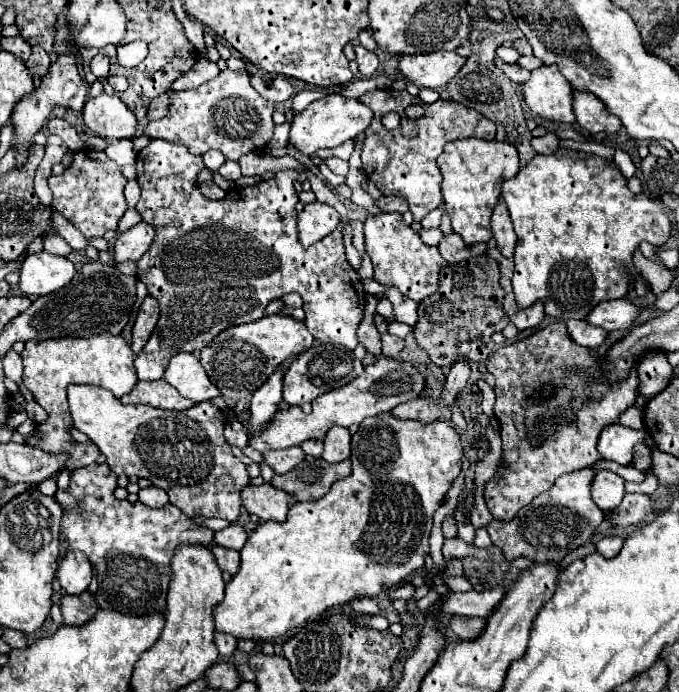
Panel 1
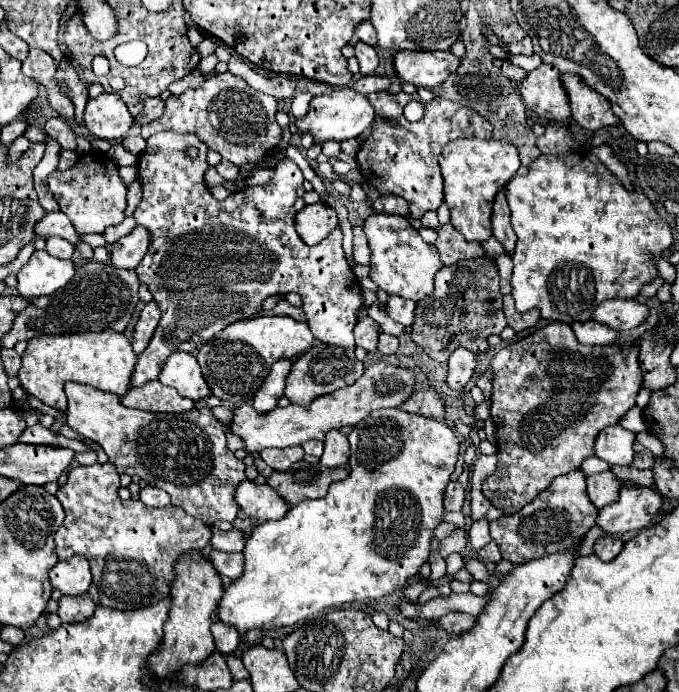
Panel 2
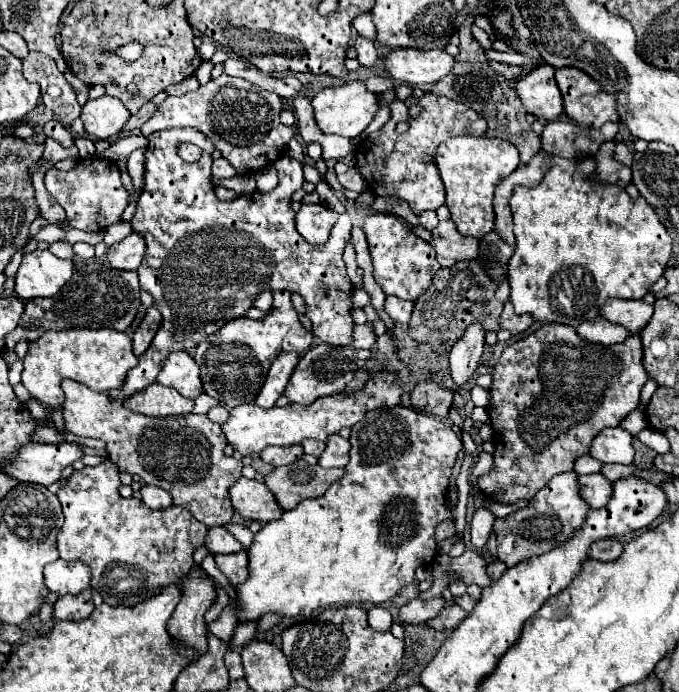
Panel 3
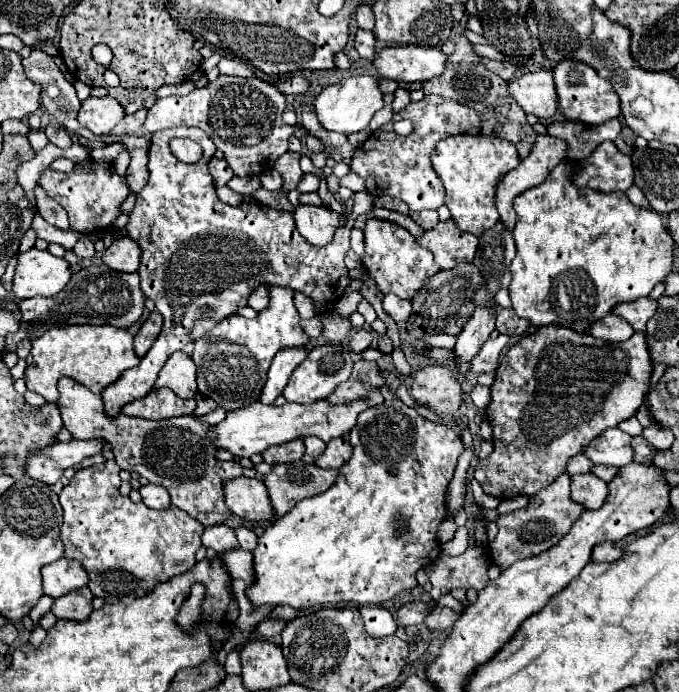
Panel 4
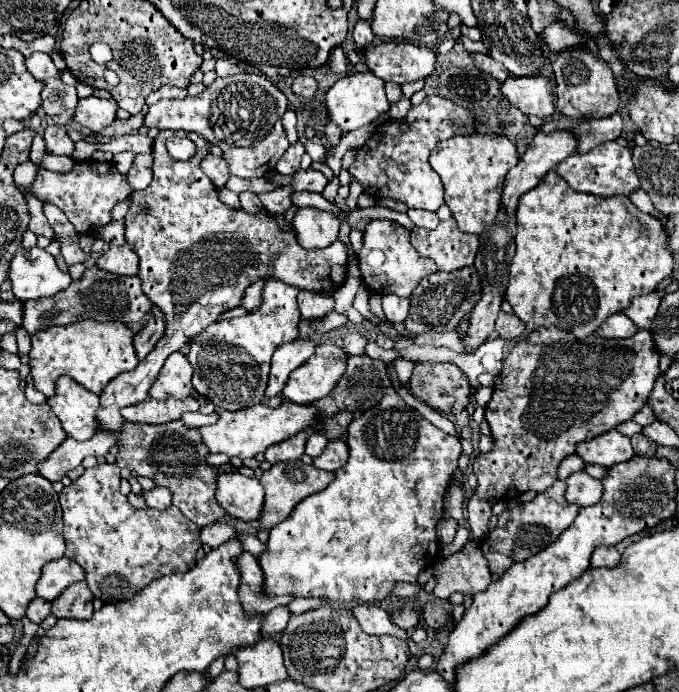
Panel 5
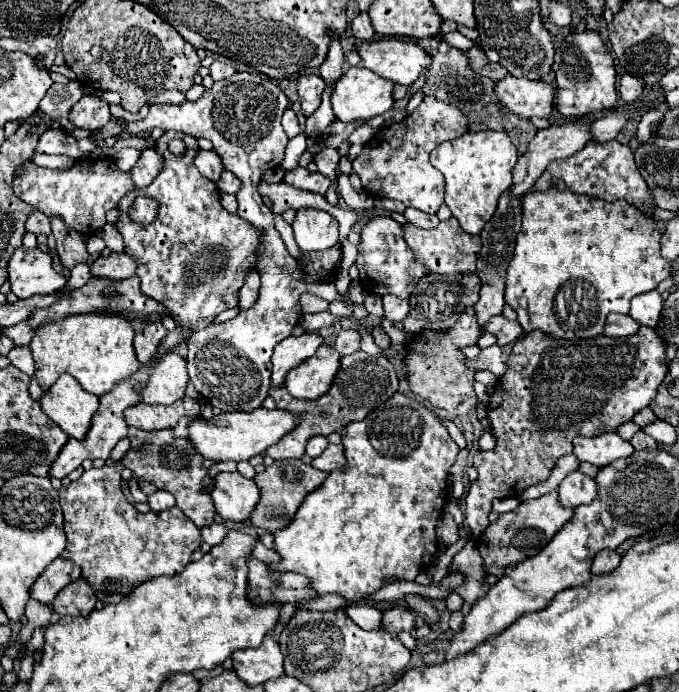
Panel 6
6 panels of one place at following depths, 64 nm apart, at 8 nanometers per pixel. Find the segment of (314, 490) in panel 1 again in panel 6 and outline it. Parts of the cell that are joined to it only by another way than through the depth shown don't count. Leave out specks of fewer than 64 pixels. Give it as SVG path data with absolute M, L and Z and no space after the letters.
M276 460L264 472L254 476L254 482L260 488L260 500L258 500L258 504L256 504L256 508L252 510L252 516L250 516L252 526L266 530L270 534L286 528L292 522L294 514L298 512L302 500L312 490L316 490L324 482L326 476L328 476L326 472L320 472L320 470L304 464L302 460Z

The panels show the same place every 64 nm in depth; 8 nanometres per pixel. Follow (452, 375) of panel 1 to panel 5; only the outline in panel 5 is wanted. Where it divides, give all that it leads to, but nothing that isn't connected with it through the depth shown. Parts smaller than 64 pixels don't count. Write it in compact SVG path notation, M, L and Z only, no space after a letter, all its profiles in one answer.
M500 208L496 220L492 224L488 224L488 228L484 228L484 232L480 234L480 248L476 254L476 272L480 272L480 280L482 280L482 298L476 304L476 308L472 308L470 312L470 326L468 326L468 336L462 340L466 348L476 350L486 338L488 334L494 330L494 320L502 310L502 302L504 302L504 292L506 292L506 284L508 284L508 268L514 256L514 236L518 230L518 222L516 222L516 214L508 216L506 208Z

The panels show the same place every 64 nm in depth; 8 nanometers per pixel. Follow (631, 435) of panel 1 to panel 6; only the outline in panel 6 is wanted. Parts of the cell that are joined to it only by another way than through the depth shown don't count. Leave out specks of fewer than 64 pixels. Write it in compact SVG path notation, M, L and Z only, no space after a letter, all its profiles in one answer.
M616 432L600 434L600 436L576 436L574 440L574 454L580 462L590 462L594 466L608 466L618 458L626 458L634 452L632 444L622 440Z

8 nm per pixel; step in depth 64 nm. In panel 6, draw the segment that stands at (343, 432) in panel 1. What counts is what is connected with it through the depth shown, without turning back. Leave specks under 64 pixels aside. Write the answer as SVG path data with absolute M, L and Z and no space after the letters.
M328 444L328 448L326 448L318 458L312 460L312 466L314 466L316 470L326 472L326 474L332 472L332 470L342 468L342 466L344 466L344 450L342 450L342 446L340 446L340 444L338 444L338 446Z

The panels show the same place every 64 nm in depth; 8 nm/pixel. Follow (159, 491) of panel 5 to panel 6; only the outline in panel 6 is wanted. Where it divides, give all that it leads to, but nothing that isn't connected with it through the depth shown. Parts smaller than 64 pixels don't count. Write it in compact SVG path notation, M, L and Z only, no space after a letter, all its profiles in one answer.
M158 490L158 492L154 492L154 494L148 496L148 504L150 504L152 510L160 512L160 510L168 510L168 508L176 506L176 500L174 500L174 496L170 492Z

